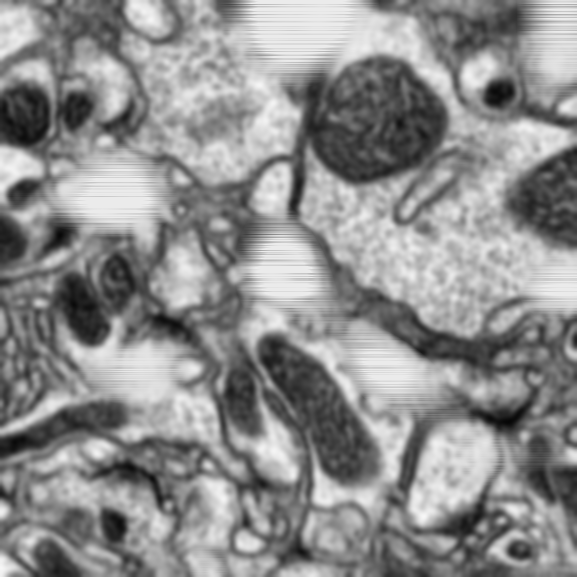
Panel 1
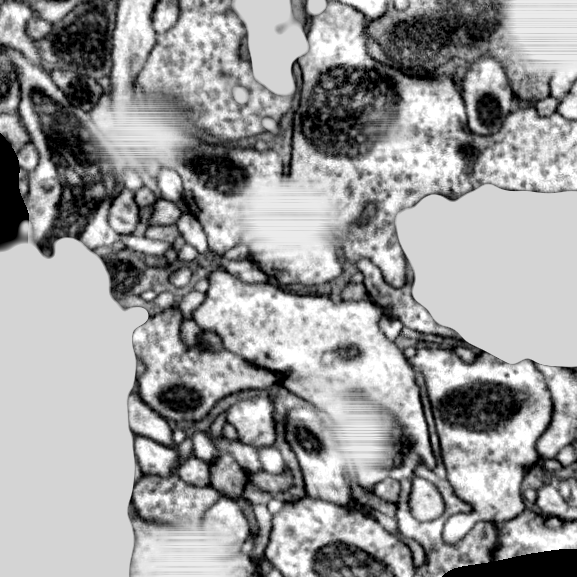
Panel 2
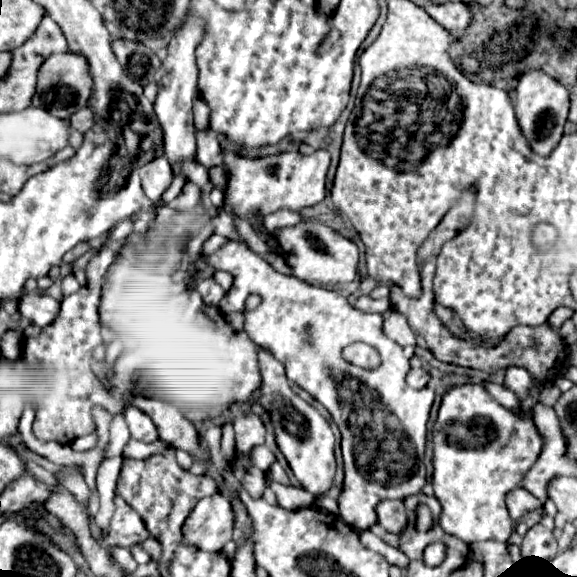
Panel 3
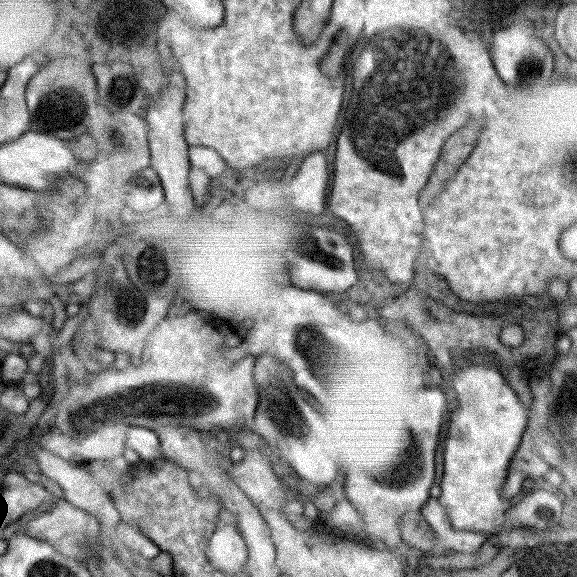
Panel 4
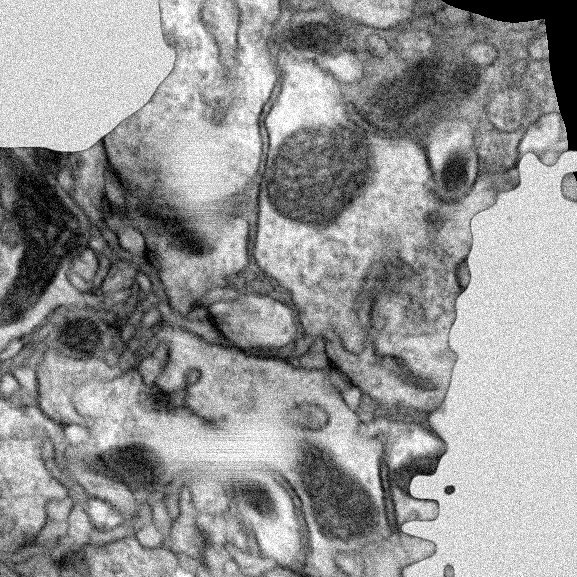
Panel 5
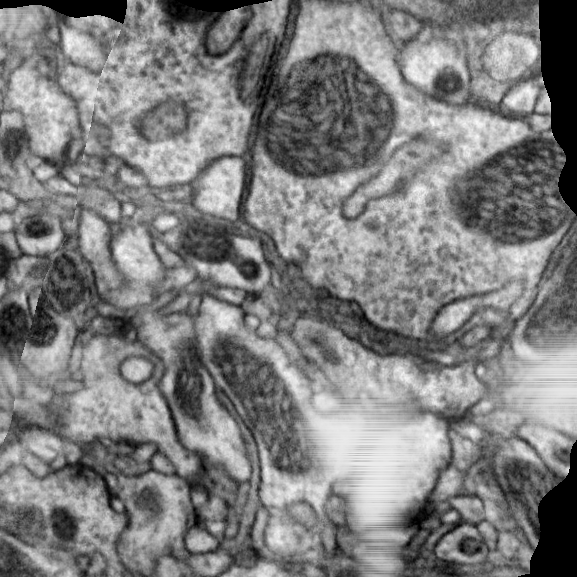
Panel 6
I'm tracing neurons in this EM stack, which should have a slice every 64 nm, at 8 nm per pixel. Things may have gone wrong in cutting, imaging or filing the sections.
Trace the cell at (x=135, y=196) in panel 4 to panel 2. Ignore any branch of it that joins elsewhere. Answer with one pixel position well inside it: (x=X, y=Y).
(x=124, y=218)

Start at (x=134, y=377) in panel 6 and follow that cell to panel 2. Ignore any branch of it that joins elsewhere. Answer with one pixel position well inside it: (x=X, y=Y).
(x=373, y=395)

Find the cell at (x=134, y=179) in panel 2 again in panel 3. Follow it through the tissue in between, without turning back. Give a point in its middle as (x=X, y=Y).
(x=199, y=175)

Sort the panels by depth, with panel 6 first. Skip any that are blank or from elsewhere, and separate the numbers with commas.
6, 1, 4, 3, 5, 2

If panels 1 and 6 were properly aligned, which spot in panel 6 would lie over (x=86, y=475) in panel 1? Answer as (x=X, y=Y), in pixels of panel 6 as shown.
(x=37, y=475)

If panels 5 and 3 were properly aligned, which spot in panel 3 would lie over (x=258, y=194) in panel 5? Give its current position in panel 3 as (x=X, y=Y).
(x=342, y=129)

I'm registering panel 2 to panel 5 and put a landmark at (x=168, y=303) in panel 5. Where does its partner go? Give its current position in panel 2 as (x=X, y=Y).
(x=206, y=242)

